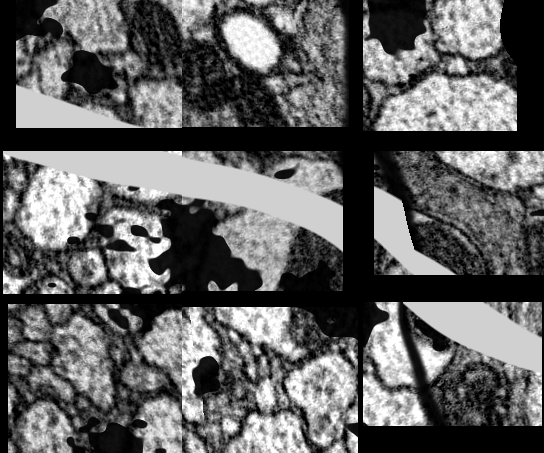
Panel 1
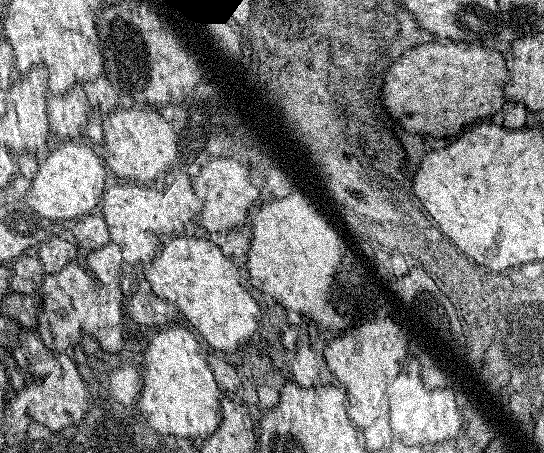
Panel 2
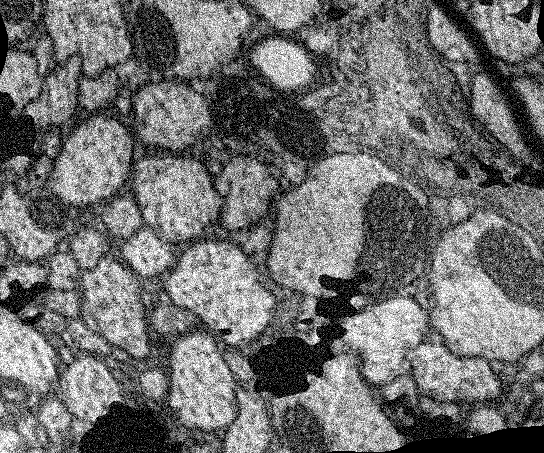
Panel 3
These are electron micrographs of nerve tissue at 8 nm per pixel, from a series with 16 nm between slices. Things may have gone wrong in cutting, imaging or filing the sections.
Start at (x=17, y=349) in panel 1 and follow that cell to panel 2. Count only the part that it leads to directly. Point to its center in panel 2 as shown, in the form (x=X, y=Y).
(x=25, y=309)

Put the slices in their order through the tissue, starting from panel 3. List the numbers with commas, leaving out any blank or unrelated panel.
3, 2, 1

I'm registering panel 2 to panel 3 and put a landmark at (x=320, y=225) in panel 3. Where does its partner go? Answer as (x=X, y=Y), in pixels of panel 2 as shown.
(x=297, y=241)

